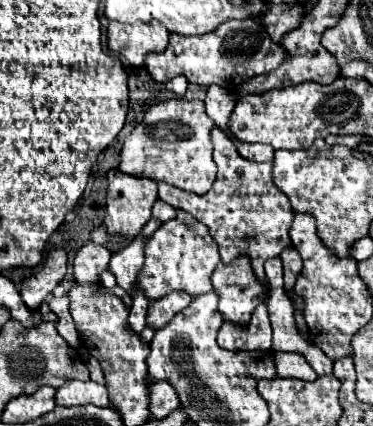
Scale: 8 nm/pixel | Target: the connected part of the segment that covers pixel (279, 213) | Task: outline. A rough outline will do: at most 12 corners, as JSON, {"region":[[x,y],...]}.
{"region":[[214,128],[210,194],[158,186],[206,224],[222,262],[262,264],[292,246],[294,212],[272,164],[244,160]]}

